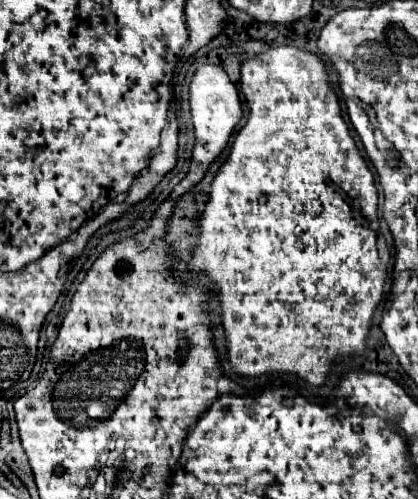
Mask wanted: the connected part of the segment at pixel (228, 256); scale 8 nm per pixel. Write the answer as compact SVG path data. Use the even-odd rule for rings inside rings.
M290 45L268 49L266 53L260 53L258 57L242 63L240 87L250 105L248 123L236 133L232 149L230 149L230 157L224 163L224 167L220 167L218 175L212 181L212 193L210 193L210 201L208 201L206 211L200 221L198 247L194 249L194 255L192 255L190 273L206 277L220 291L220 305L222 305L222 317L224 317L232 371L238 371L244 377L258 377L260 373L268 373L268 371L290 371L312 385L322 385L326 381L326 373L330 371L332 359L336 355L364 351L372 313L382 299L386 265L390 261L386 241L380 231L374 231L370 225L362 227L352 217L352 205L354 205L360 209L360 213L364 215L364 219L368 223L378 223L378 219L374 221L374 213L378 209L378 191L376 191L374 177L372 177L368 165L362 159L354 139L350 137L348 125L342 119L340 101L338 101L336 91L332 89L330 73L318 55L302 51L298 47L290 47ZM342 193L346 193L350 197L352 205L348 205L344 201Z

